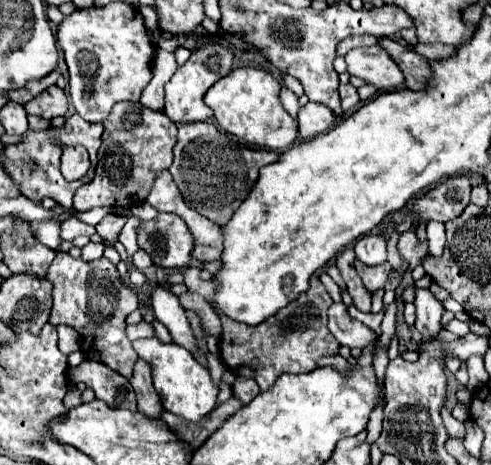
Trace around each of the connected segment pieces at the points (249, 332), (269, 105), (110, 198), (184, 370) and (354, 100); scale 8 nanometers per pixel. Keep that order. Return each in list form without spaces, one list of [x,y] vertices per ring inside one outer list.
[[[314,274],[310,278],[310,288],[306,292],[302,292],[286,308],[278,310],[260,326],[246,326],[242,322],[234,322],[226,314],[218,314],[222,322],[220,358],[224,366],[236,376],[254,378],[260,390],[270,390],[284,372],[298,374],[298,372],[314,370],[320,358],[334,356],[340,350],[338,340],[328,330],[330,306],[332,306],[332,298],[326,292],[320,278]]]
[[[234,68],[226,78],[220,78],[204,96],[204,102],[214,110],[214,118],[218,124],[258,146],[266,146],[270,150],[286,150],[298,138],[298,124],[296,120],[282,108],[278,100],[280,82],[272,78],[266,70],[260,68]]]
[[[118,102],[104,122],[98,166],[92,182],[80,186],[74,194],[74,208],[84,212],[96,206],[132,208],[146,200],[156,174],[172,166],[172,148],[176,144],[176,124],[162,112],[154,112],[140,102]]]
[[[156,336],[136,340],[136,342],[132,342],[132,346],[138,352],[138,356],[150,364],[154,388],[160,396],[164,410],[168,410],[180,418],[186,418],[188,422],[198,422],[202,416],[206,416],[208,412],[214,410],[218,388],[212,384],[208,368],[200,366],[186,348],[176,346],[172,342],[164,344]]]
[[[344,84],[344,86],[340,86],[340,102],[342,102],[342,110],[346,112],[346,110],[350,110],[352,106],[356,106],[358,104],[358,92],[356,92],[356,88],[352,86],[352,84]]]

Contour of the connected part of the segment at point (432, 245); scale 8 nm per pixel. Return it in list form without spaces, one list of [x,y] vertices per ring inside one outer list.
[[[426,222],[428,228],[428,254],[438,258],[444,252],[444,242],[446,242],[446,234],[444,234],[444,224],[440,222]]]

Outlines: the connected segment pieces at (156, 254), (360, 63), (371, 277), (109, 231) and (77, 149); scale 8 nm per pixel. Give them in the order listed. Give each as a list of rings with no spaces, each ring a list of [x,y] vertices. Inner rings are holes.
[[[158,214],[156,220],[148,220],[140,226],[138,232],[138,246],[144,248],[156,266],[164,266],[164,268],[176,268],[176,270],[184,270],[194,262],[194,246],[196,240],[192,236],[192,232],[188,230],[186,222],[176,216],[176,214]]]
[[[380,46],[354,48],[346,56],[348,74],[362,78],[366,84],[372,84],[380,90],[390,90],[404,84],[404,76],[396,62]]]
[[[356,262],[354,266],[356,266],[356,272],[358,272],[358,276],[362,278],[366,290],[368,290],[370,294],[374,294],[376,290],[380,290],[380,288],[386,286],[388,276],[390,276],[390,264],[388,264],[388,262],[378,264],[378,266],[366,266],[366,264],[362,264],[362,262]]]
[[[106,214],[100,224],[98,224],[98,234],[106,240],[106,242],[116,242],[122,226],[126,224],[126,218],[124,216],[118,216],[118,214]]]
[[[78,144],[66,146],[60,163],[60,172],[66,180],[80,180],[88,172],[88,166],[90,166],[90,160],[84,146],[78,146]]]

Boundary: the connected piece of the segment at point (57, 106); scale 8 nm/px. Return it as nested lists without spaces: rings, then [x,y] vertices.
[[[50,86],[42,94],[32,98],[30,102],[26,102],[24,108],[28,114],[36,114],[46,120],[56,118],[56,116],[66,116],[68,114],[68,96],[62,88]]]

